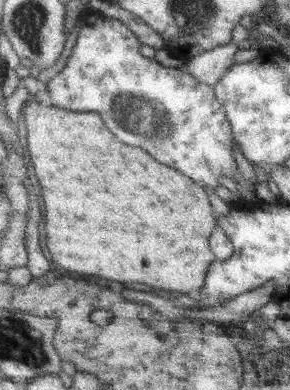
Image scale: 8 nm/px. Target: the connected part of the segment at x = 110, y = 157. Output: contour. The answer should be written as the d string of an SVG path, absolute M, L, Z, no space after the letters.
M32 99L26 105L24 110L24 118L27 124L28 131L28 152L31 154L30 158L33 162L33 166L35 166L35 170L37 170L37 174L39 174L39 184L43 186L43 198L45 198L45 206L47 206L47 220L49 220L49 224L47 224L47 228L49 228L49 238L47 238L47 248L49 248L49 252L53 254L53 262L57 262L59 266L63 266L63 268L67 268L67 270L71 270L71 272L67 272L70 275L75 275L75 272L79 272L80 275L89 274L89 276L101 276L101 278L109 278L109 280L119 280L119 282L141 282L141 284L149 284L149 286L155 286L155 288L163 288L163 291L176 292L176 293L184 293L187 294L191 292L191 290L201 290L203 286L206 284L207 274L209 273L209 266L213 264L216 260L216 254L211 249L210 238L211 235L215 232L215 227L218 225L218 218L213 214L213 206L211 206L211 202L209 202L209 195L205 192L206 187L199 184L198 182L193 181L192 178L189 178L186 174L183 174L183 171L177 170L175 167L167 166L165 164L161 164L159 160L155 160L155 158L151 158L151 154L144 150L143 148L135 148L135 146L129 146L129 144L125 144L125 142L121 142L107 126L105 126L105 121L103 120L101 113L88 113L88 112L75 112L71 110L67 110L64 108L55 107L55 105L43 106L43 104L37 103Z

